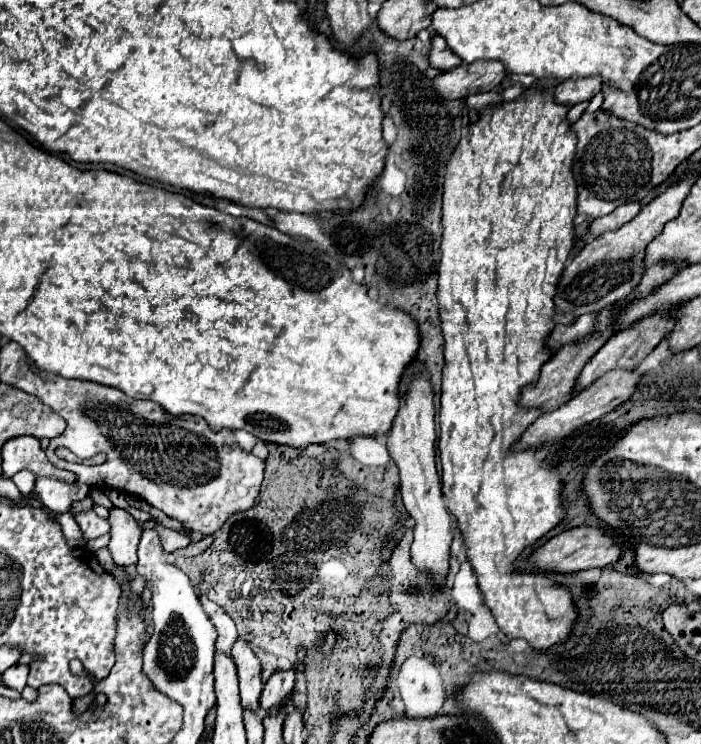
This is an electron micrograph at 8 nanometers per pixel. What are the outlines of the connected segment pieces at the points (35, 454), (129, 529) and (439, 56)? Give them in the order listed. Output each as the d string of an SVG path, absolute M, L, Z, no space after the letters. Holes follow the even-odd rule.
M18 436L14 440L8 440L2 448L2 470L4 478L12 478L18 470L30 470L38 478L40 476L50 476L66 482L74 482L76 476L72 472L64 472L54 468L50 460L46 460L44 450L40 448L40 440L34 436ZM60 472L60 474L52 474Z
M114 508L110 510L110 544L108 544L108 550L114 558L114 562L118 566L130 566L130 564L136 564L138 562L138 556L136 556L136 546L138 546L138 540L142 536L142 530L138 526L138 522L122 508Z
M436 36L430 48L430 64L440 70L452 70L460 66L460 62L462 60L458 60L458 56L454 56L454 52L450 52L446 46L446 40L442 40L442 36Z

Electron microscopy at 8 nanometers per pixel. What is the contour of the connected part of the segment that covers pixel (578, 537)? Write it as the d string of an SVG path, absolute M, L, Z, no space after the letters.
M578 526L578 528L570 528L558 536L554 536L552 540L548 540L538 552L534 552L534 556L530 560L538 568L568 574L568 572L578 572L578 570L588 570L588 568L606 568L606 566L614 564L620 556L622 556L622 550L616 548L616 542L608 534L604 534L600 528Z

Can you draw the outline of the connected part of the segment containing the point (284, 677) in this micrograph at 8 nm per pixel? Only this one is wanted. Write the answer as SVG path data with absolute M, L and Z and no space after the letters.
M286 670L286 672L274 672L270 680L266 682L262 696L260 696L260 714L266 716L266 712L274 712L282 700L290 700L292 688L296 680L296 670Z

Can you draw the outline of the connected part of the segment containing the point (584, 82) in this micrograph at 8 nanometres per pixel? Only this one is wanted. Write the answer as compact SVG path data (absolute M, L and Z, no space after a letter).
M586 76L586 78L578 78L578 80L560 82L554 88L554 98L558 104L574 106L578 102L594 98L600 90L602 90L602 80L598 80L598 76Z

